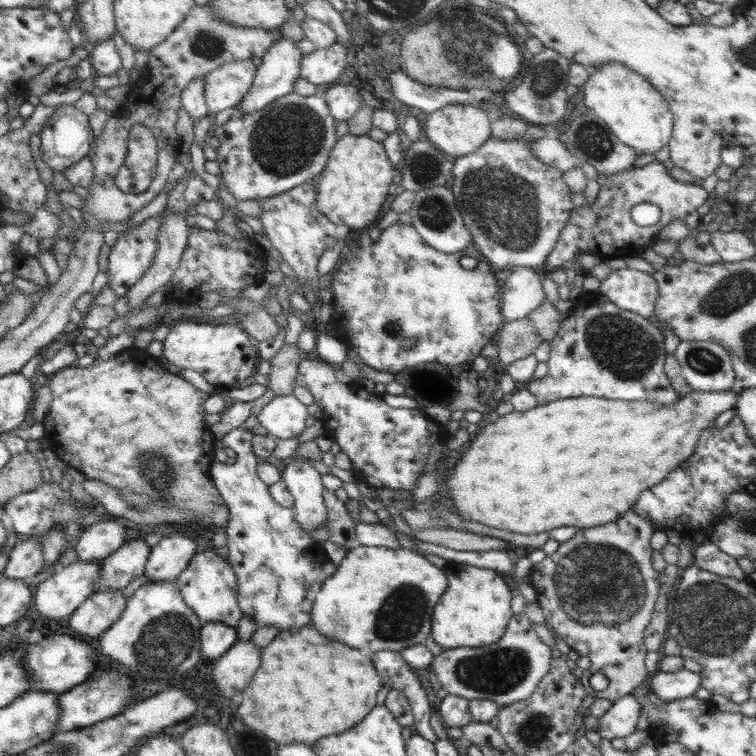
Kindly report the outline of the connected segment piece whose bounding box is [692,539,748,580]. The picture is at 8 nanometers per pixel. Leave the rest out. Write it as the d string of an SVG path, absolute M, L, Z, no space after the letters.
M707 539L694 546L692 551L694 566L726 578L748 580L748 575L742 571L736 559L722 552L716 544L711 544Z

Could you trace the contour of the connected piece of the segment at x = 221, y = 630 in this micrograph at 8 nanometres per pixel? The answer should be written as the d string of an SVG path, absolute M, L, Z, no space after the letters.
M205 622L200 629L201 654L214 662L238 640L237 628L226 626L222 622Z

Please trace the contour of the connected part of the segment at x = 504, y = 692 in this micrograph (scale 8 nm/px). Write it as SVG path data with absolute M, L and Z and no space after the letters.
M513 613L508 621L502 638L493 646L472 647L466 650L445 650L434 656L430 664L442 685L441 688L448 694L467 698L491 700L502 707L513 702L526 700L532 696L538 683L548 674L552 662L552 649L542 642L536 631L534 623L526 617L525 613Z

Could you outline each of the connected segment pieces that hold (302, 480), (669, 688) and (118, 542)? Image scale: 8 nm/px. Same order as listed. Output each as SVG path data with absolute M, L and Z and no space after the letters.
M304 459L281 467L281 478L294 498L294 520L307 533L318 530L328 520L322 476Z
M685 667L678 672L658 671L650 678L652 692L664 701L673 701L692 696L702 687L702 675Z
M103 517L79 533L74 547L82 562L100 563L128 541L120 518Z

